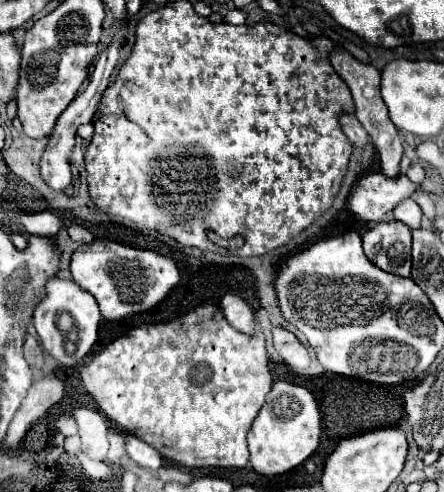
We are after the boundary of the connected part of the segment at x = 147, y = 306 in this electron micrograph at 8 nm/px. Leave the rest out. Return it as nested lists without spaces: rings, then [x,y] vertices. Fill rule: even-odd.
[[[96,240],[92,244],[78,246],[72,254],[70,272],[72,280],[96,298],[106,322],[124,320],[128,316],[158,308],[180,284],[178,266],[170,258],[112,240]]]

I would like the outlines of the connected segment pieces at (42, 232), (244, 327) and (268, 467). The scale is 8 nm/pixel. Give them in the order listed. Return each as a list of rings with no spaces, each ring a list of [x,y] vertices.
[[[18,210],[18,218],[22,228],[28,234],[36,234],[36,236],[54,236],[60,230],[60,218],[52,212],[22,212]]]
[[[224,296],[220,302],[220,308],[230,326],[234,326],[238,332],[246,336],[254,336],[254,328],[256,328],[254,312],[240,296]]]
[[[278,380],[274,382],[270,394],[266,396],[264,406],[260,408],[248,432],[252,468],[264,476],[284,474],[302,464],[318,450],[320,434],[322,434],[322,414],[312,392],[308,388]]]

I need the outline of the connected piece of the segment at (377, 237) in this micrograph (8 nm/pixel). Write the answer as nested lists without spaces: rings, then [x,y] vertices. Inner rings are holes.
[[[398,220],[380,222],[364,234],[364,254],[372,264],[396,276],[410,276],[410,228]]]

